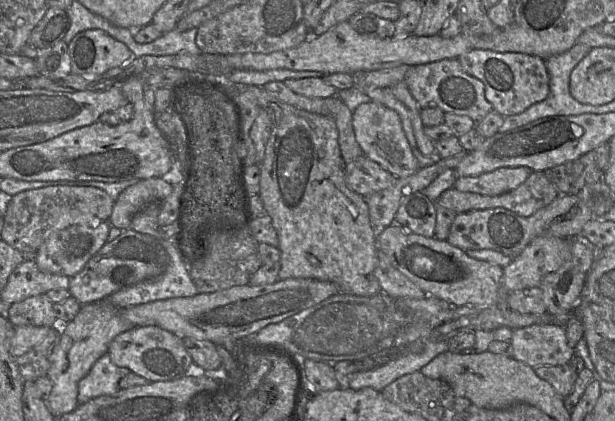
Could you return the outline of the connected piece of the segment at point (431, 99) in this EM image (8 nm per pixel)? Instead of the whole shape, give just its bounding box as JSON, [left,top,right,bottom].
[404,58,493,123]

